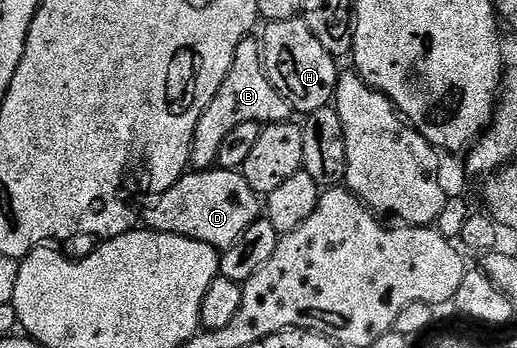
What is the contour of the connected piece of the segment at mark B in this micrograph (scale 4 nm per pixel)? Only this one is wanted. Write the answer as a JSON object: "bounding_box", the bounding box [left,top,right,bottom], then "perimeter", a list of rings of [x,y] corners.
{"bounding_box":[190,37,294,171],"perimeter":[[[256,37],[244,38],[235,48],[235,60],[231,60],[231,68],[219,84],[219,92],[215,92],[215,100],[207,104],[203,116],[199,116],[199,124],[195,128],[195,136],[191,144],[190,167],[194,171],[212,170],[217,166],[219,156],[219,144],[239,124],[248,122],[287,122],[294,117],[293,105],[271,84],[271,80],[265,71],[265,55],[260,41]]]}

